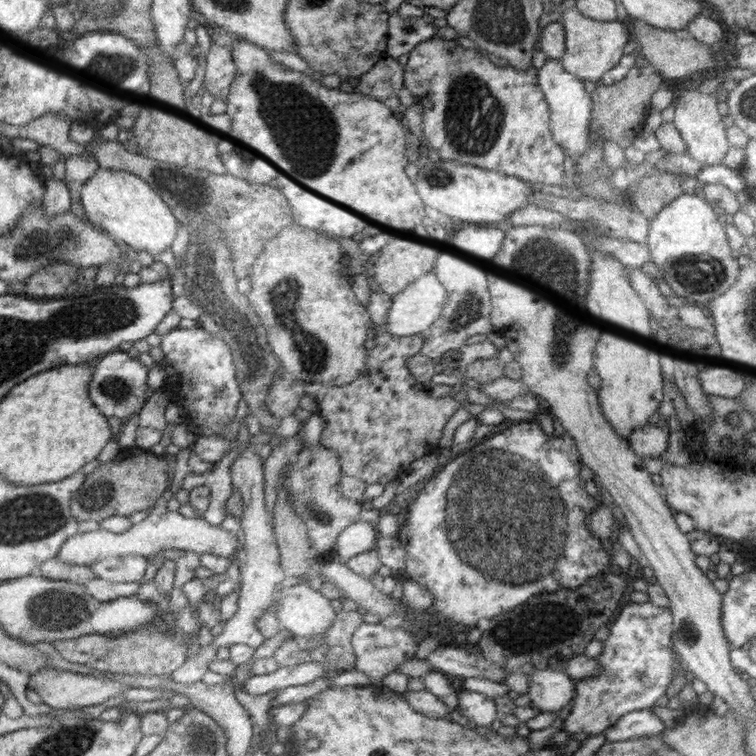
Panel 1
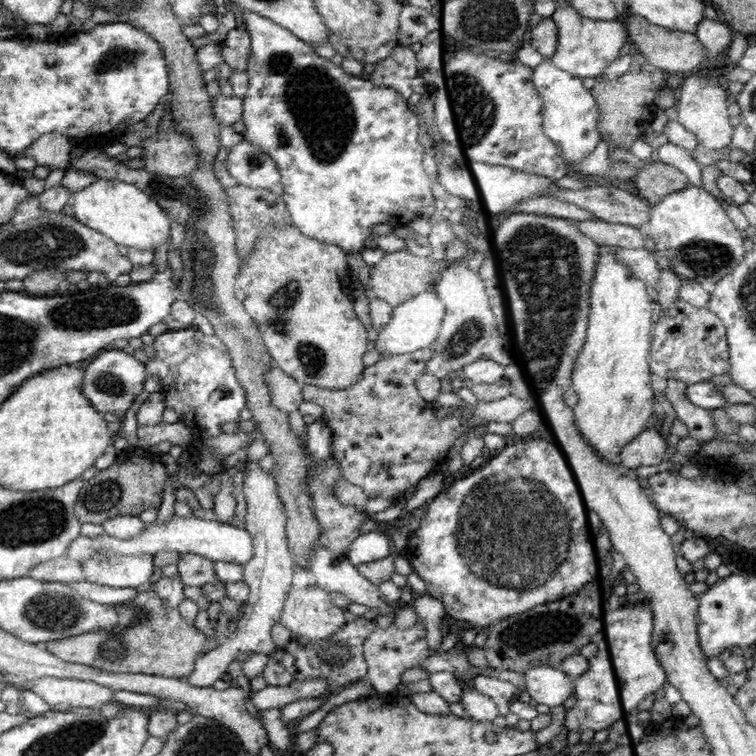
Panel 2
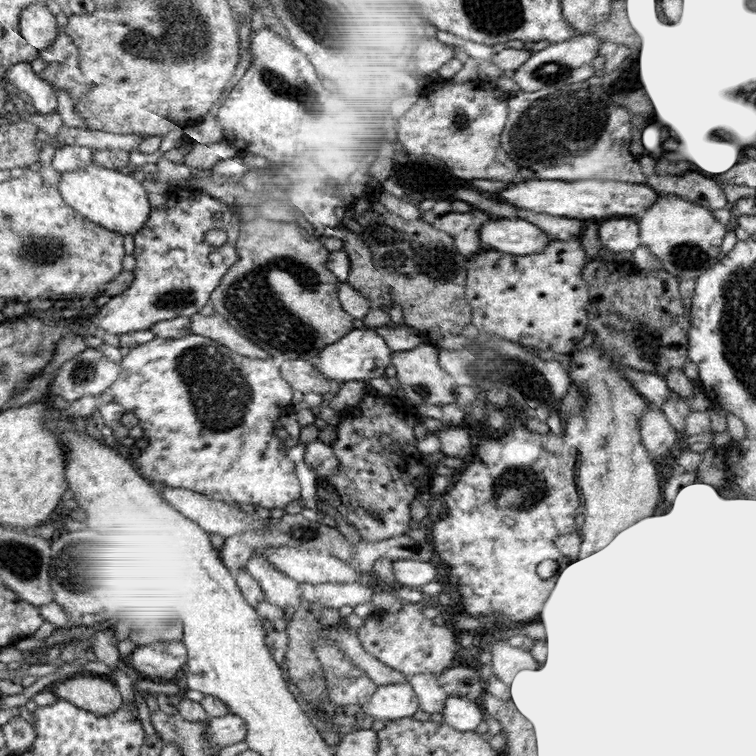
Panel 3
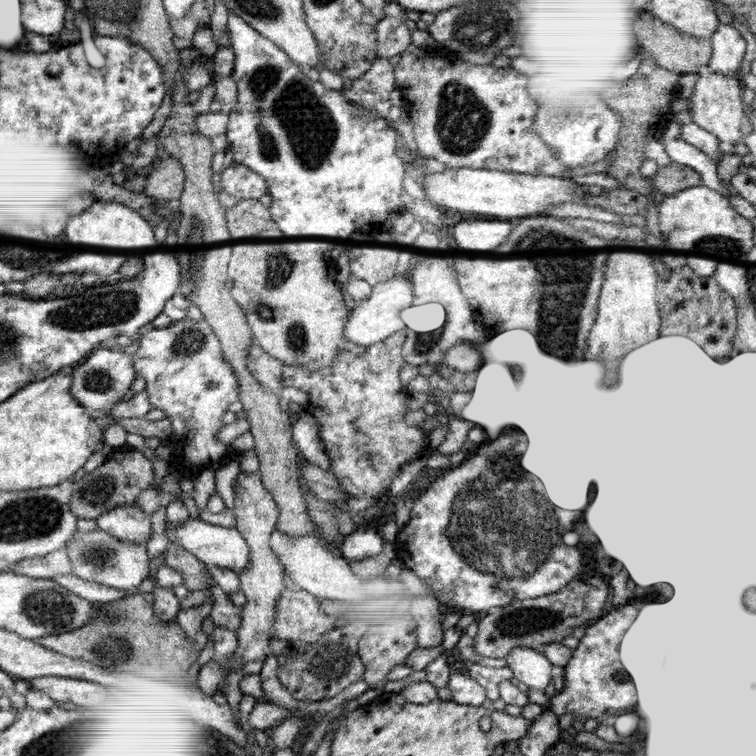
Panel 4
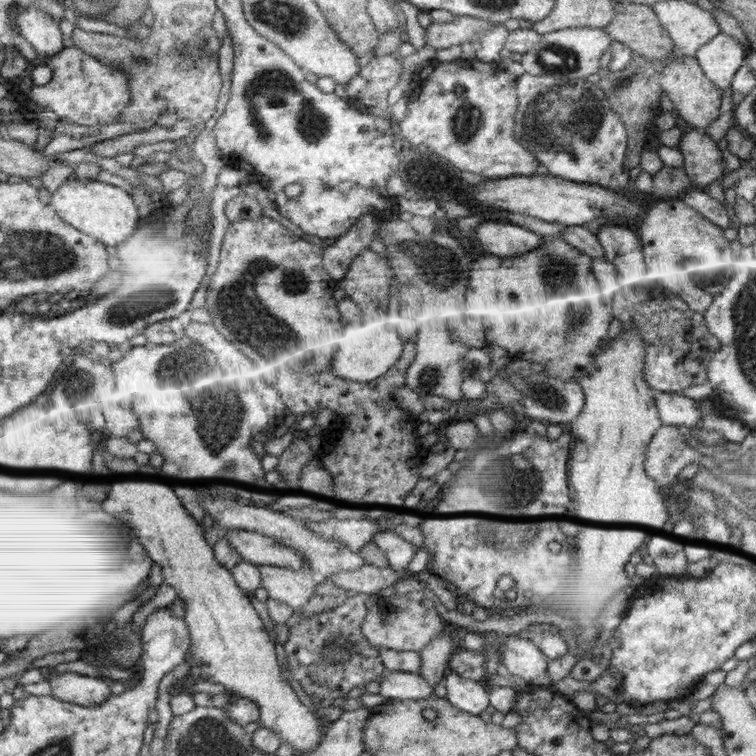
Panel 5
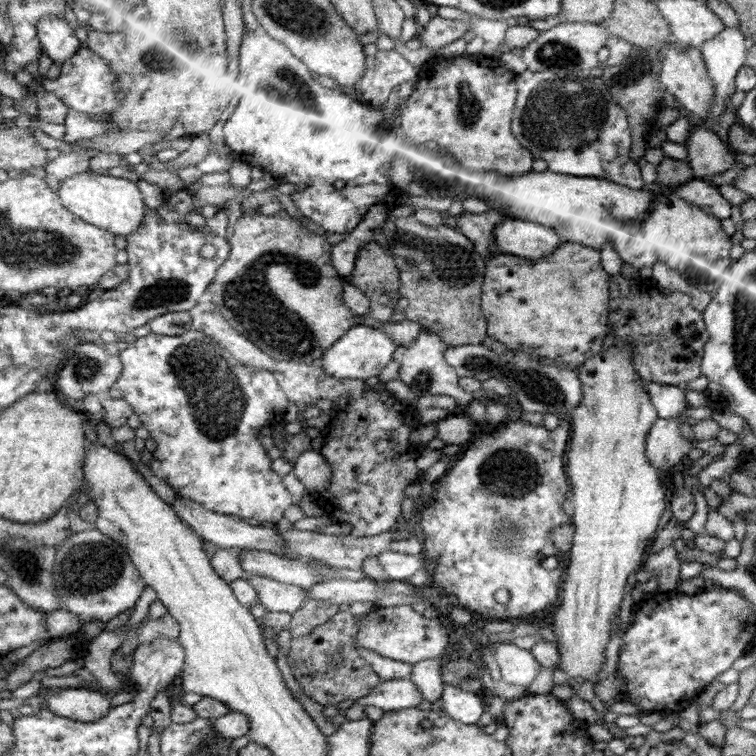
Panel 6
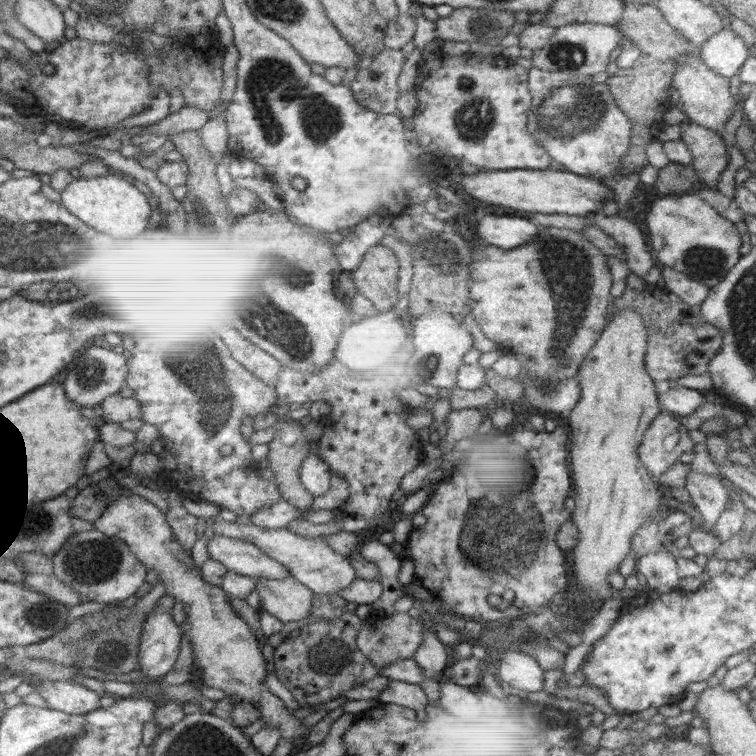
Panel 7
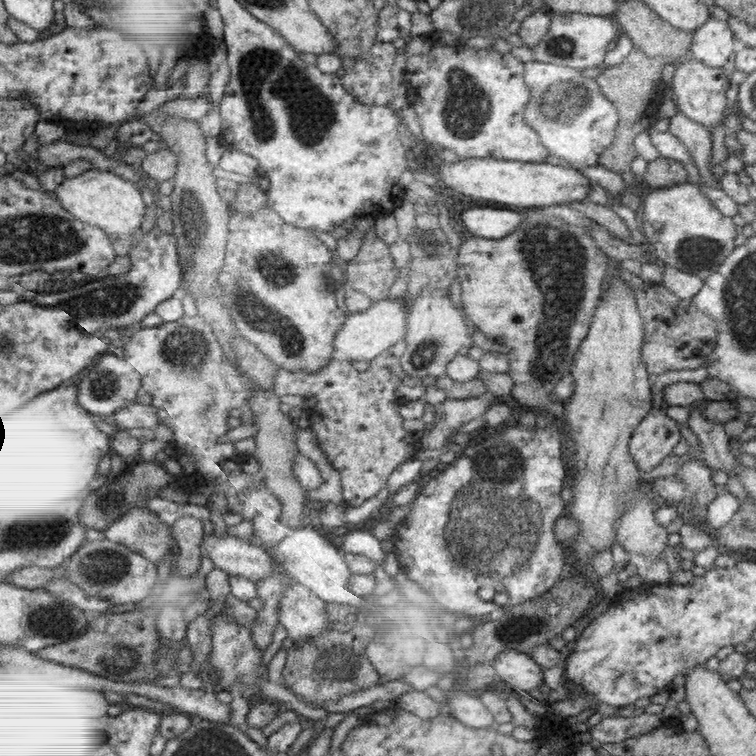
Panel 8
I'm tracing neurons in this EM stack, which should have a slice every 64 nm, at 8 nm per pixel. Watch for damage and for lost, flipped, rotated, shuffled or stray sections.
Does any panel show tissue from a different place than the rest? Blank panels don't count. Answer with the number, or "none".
none

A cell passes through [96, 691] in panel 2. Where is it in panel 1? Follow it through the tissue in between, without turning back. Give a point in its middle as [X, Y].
[66, 690]

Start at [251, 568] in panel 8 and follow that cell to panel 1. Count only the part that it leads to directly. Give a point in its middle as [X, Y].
[164, 528]

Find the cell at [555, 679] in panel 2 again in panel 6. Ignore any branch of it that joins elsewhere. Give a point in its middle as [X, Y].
[518, 666]

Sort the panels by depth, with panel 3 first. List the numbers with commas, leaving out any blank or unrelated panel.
3, 6, 5, 7, 8, 4, 2, 1

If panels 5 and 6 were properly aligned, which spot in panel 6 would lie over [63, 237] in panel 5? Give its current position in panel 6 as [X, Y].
[74, 231]

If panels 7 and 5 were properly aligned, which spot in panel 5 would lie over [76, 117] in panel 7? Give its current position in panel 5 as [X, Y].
[69, 123]

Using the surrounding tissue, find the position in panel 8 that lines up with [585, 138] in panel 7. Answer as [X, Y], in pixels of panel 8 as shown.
[577, 131]

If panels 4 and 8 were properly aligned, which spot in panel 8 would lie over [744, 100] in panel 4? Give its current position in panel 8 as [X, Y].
[729, 90]

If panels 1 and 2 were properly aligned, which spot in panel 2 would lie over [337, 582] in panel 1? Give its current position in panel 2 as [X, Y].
[347, 590]

